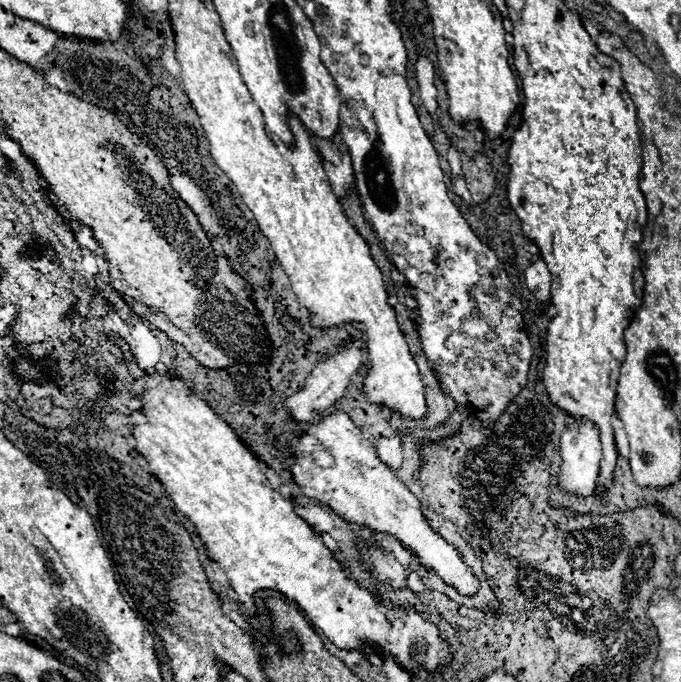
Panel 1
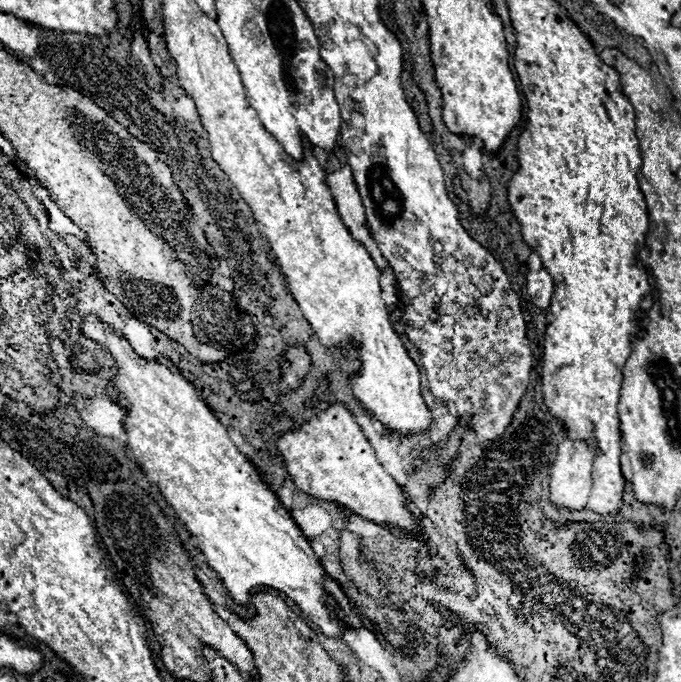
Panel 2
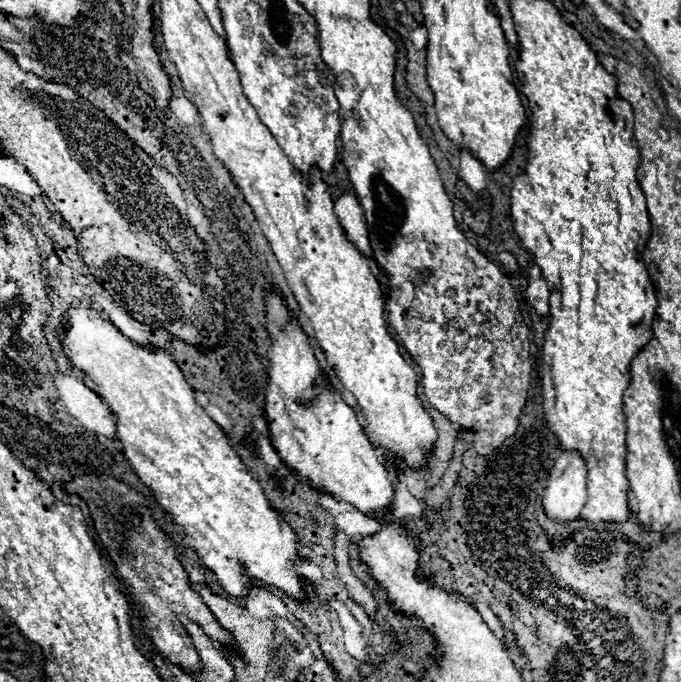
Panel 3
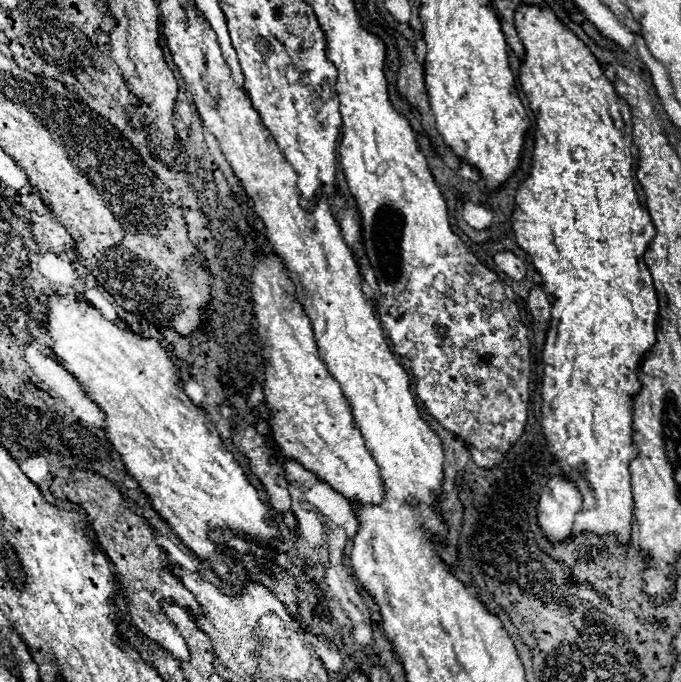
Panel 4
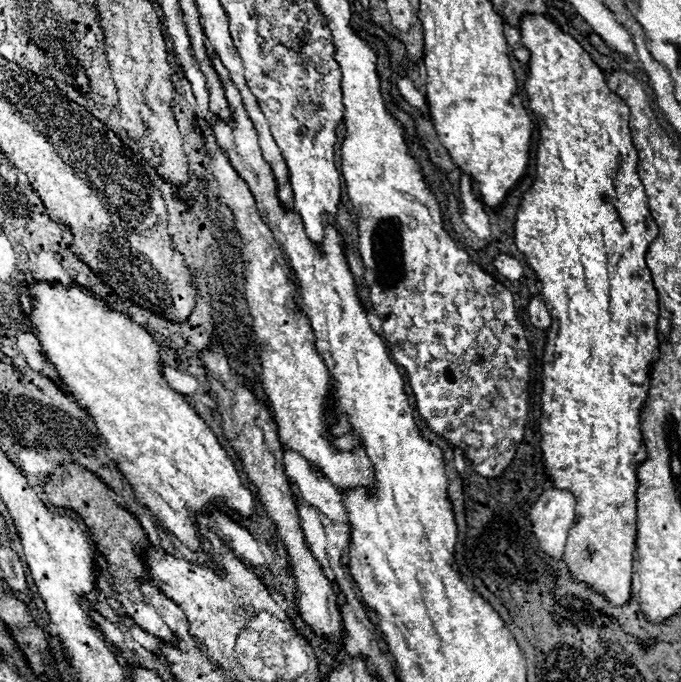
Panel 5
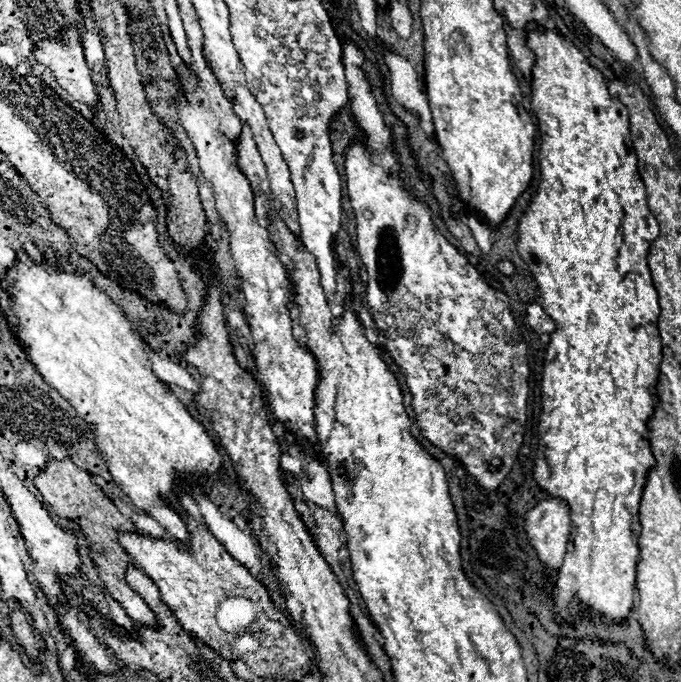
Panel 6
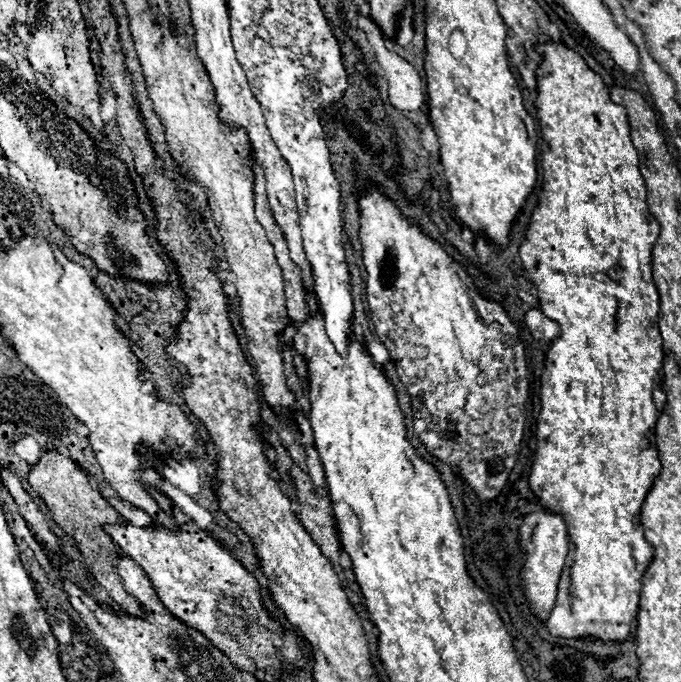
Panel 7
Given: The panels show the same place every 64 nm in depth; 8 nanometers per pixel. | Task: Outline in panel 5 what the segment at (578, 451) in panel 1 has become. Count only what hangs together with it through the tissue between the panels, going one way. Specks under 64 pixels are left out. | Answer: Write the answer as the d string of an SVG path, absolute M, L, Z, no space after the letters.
M548 486L530 510L532 532L538 540L538 546L546 556L554 560L564 556L568 530L574 522L574 506L576 500L570 492Z

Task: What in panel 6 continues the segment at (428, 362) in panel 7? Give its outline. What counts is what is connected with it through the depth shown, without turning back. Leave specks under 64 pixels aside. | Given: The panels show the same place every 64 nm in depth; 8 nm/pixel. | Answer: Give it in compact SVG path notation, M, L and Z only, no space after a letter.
M348 42L344 44L344 68L346 68L346 82L348 82L348 92L350 92L350 98L352 98L352 112L354 112L354 118L358 120L358 126L366 132L366 146L362 144L352 144L350 148L346 148L346 178L348 178L348 194L350 194L350 202L354 206L354 212L356 212L356 224L358 224L358 252L360 252L360 258L362 258L362 264L366 266L366 272L368 272L368 288L366 288L366 302L370 304L370 310L372 310L372 318L374 318L374 324L378 328L378 332L386 338L382 338L382 344L388 352L388 356L394 360L394 364L398 364L400 374L404 376L404 382L412 394L412 408L414 408L414 420L416 420L416 426L422 430L420 434L432 444L432 446L438 446L444 454L452 456L454 460L462 462L462 466L466 468L466 472L476 478L476 482L488 490L488 492L494 492L502 482L504 478L510 474L514 462L516 462L516 454L518 454L518 448L522 444L522 438L524 438L524 424L526 424L526 400L528 400L528 376L530 376L530 368L528 368L528 360L526 360L526 342L510 314L510 304L508 304L508 296L504 292L498 292L494 288L490 288L478 274L478 270L442 236L438 234L434 228L432 228L432 220L430 220L430 210L426 204L418 202L414 196L410 196L402 186L400 186L400 180L396 176L398 172L398 162L394 158L394 154L390 152L390 128L384 124L378 108L376 108L376 102L374 102L374 96L370 92L370 82L364 78L364 72L362 72L362 64L364 64L364 58L362 58L362 52L356 48L354 42Z

